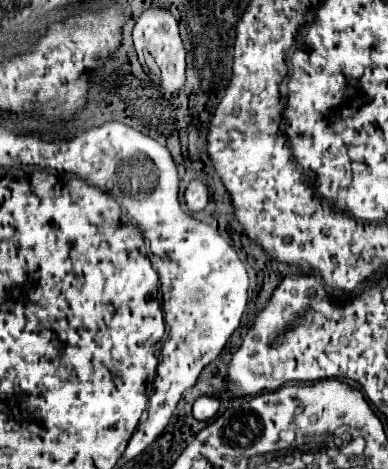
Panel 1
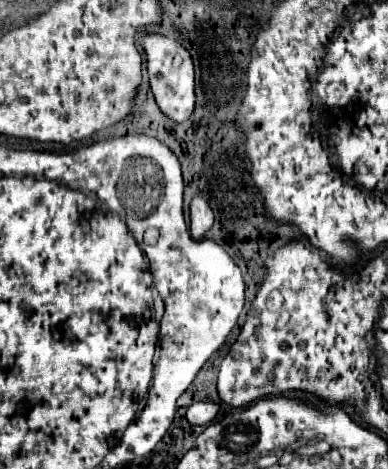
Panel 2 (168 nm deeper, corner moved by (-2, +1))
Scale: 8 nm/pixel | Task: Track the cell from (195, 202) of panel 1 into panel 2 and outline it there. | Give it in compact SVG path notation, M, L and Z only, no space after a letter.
M202 196L192 198L190 202L190 232L192 238L202 238L204 232L212 226L214 222L214 214L212 208L206 204L206 200Z

